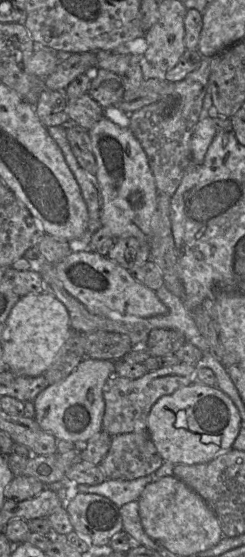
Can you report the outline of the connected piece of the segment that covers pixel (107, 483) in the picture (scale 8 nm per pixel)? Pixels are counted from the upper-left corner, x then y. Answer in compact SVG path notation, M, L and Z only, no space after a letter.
M154 473L134 480L107 479L97 485L77 484L78 492L95 493L110 499L118 508L126 503L138 501L144 488L154 482Z

